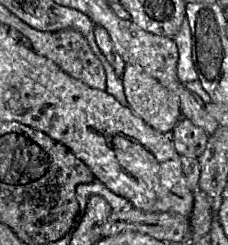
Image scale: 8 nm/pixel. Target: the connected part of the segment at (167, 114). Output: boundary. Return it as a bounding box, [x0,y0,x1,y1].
[121,64,184,134]

